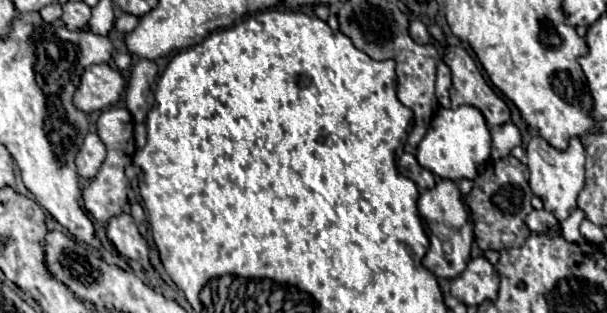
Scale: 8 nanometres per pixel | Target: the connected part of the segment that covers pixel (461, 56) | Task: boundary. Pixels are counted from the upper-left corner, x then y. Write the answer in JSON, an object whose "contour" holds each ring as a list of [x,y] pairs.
{"contour":[[[448,46],[444,62],[452,70],[452,86],[462,96],[464,104],[478,108],[490,126],[510,120],[510,110],[504,100],[488,86],[472,56],[460,46]]]}

